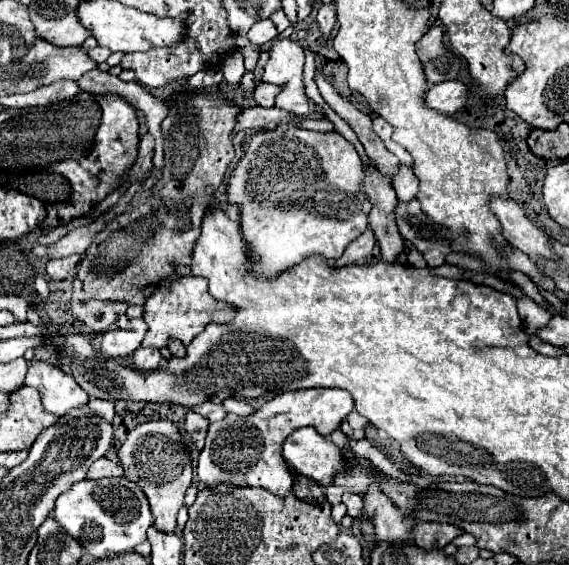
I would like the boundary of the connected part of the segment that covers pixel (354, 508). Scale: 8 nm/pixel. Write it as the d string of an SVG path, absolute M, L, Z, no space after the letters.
M344 489L342 503L348 507L350 517L358 517L362 513L362 497L360 497L360 493L356 493L352 489Z

